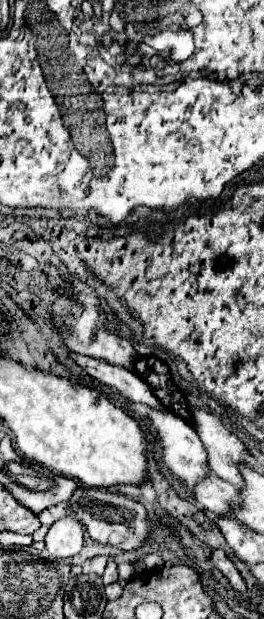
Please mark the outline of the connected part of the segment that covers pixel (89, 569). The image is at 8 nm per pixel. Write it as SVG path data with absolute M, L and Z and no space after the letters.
M92 557L84 563L84 573L96 573L96 575L102 575L104 573L104 567L106 567L106 557Z

